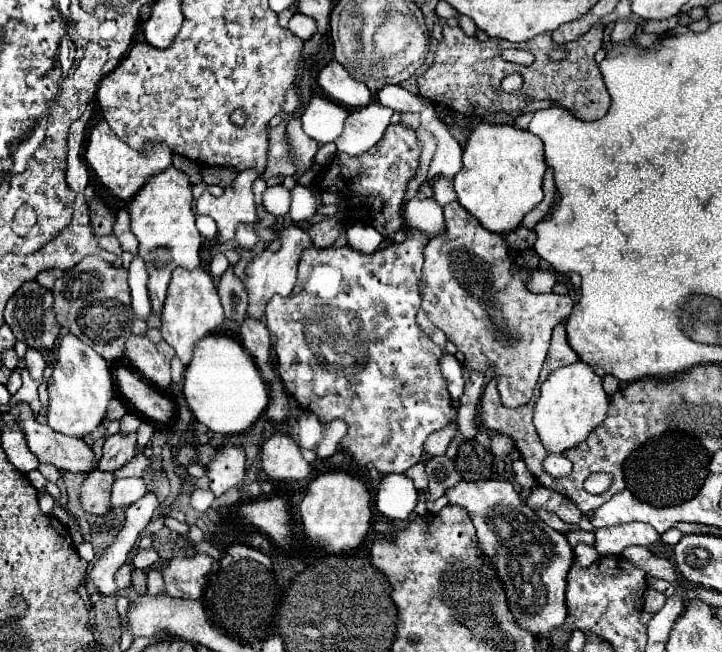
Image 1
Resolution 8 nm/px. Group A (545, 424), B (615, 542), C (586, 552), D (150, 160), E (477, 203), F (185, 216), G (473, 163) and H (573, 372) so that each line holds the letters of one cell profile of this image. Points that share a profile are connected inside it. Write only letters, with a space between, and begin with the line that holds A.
A H
B
C
D
E G
F

